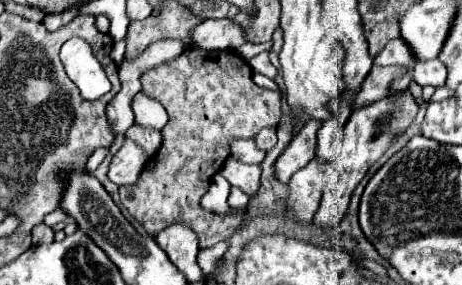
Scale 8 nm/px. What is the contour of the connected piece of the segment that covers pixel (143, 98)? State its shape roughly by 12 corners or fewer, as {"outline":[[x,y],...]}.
{"outline":[[143,91],[133,97],[135,121],[161,129],[167,123],[163,107]]}

